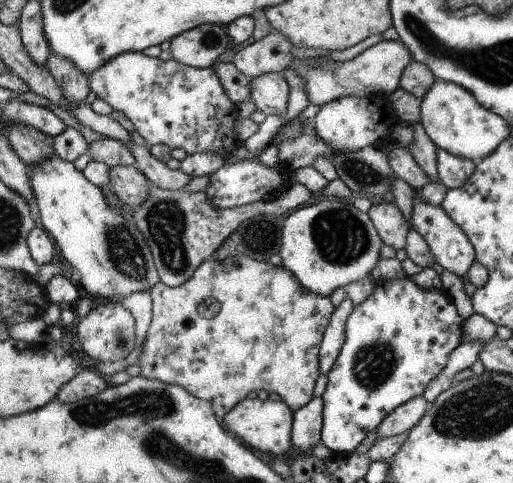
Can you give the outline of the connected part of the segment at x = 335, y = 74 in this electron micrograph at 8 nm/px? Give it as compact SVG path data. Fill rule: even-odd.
M379 41L377 44L355 56L353 60L335 60L335 58L321 58L321 56L303 56L293 58L288 68L295 68L295 72L305 82L307 100L311 104L324 105L332 100L339 100L343 96L357 96L369 98L376 96L387 97L401 86L402 73L410 66L411 52L402 41Z

